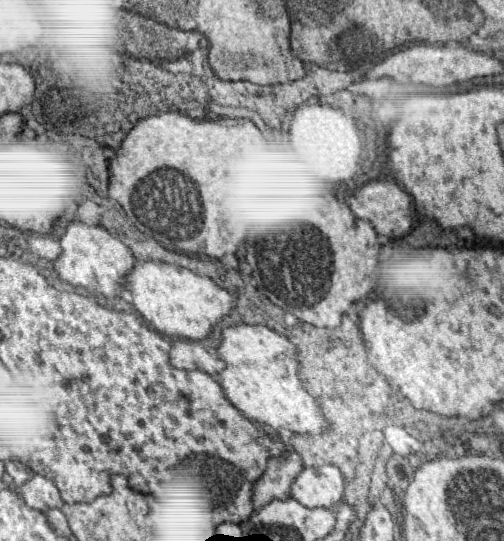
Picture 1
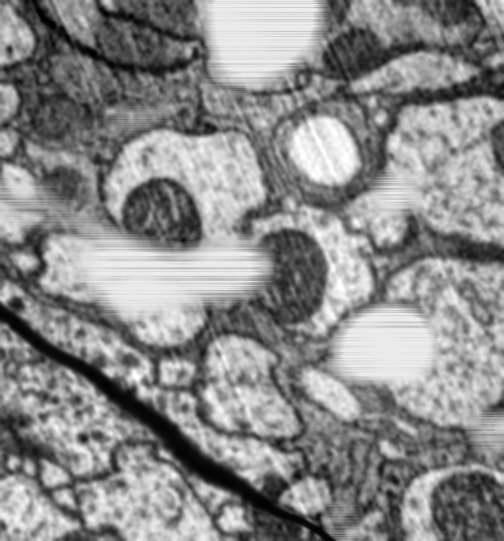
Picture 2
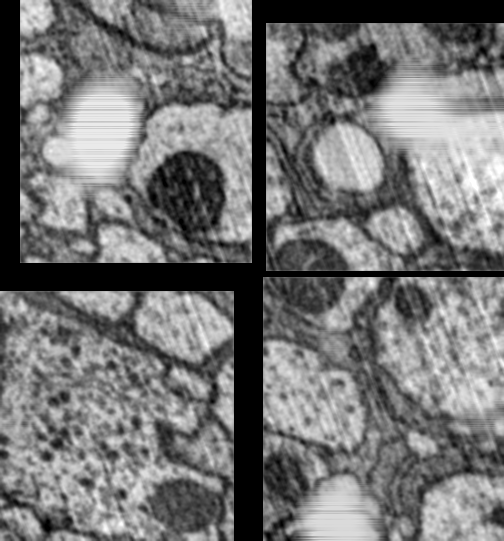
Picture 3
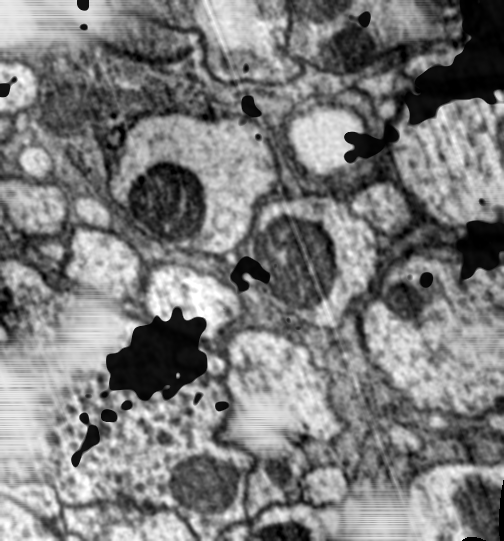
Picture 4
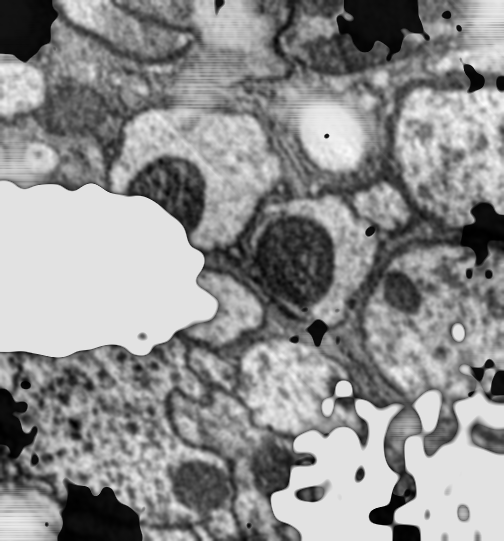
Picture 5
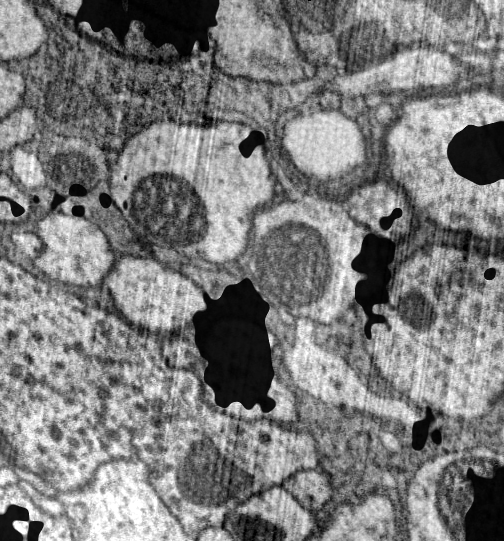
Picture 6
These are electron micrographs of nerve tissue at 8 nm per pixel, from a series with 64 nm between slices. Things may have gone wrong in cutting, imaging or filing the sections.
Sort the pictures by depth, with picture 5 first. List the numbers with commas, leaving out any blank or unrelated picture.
5, 3, 4, 1, 2, 6

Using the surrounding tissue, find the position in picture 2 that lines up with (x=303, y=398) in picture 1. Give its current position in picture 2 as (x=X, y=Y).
(x=296, y=410)

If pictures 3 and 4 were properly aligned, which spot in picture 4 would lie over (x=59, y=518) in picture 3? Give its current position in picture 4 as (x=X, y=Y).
(x=77, y=498)

